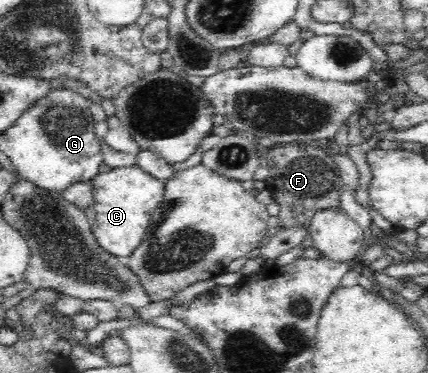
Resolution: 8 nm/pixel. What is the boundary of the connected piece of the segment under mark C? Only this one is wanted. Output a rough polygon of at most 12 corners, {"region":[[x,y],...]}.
{"region":[[135,164],[97,175],[90,228],[131,258],[165,184]]}

